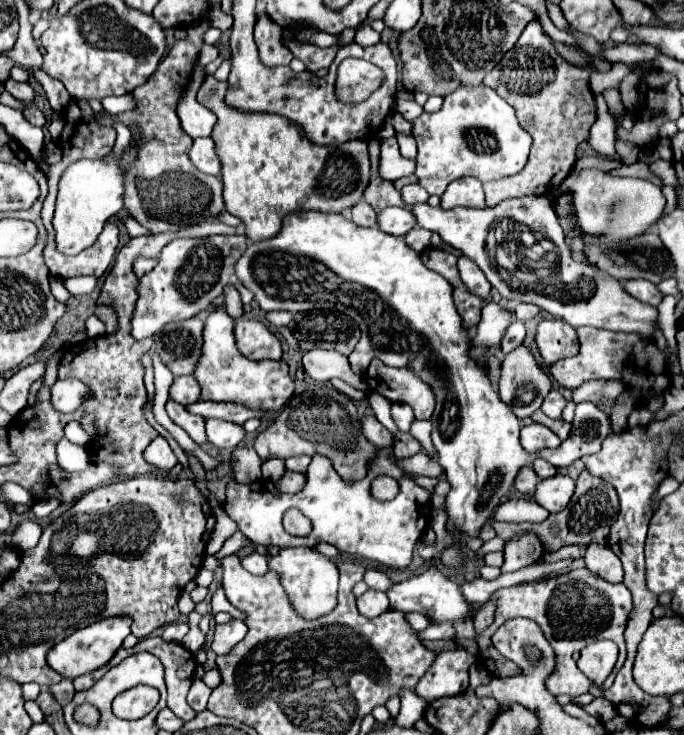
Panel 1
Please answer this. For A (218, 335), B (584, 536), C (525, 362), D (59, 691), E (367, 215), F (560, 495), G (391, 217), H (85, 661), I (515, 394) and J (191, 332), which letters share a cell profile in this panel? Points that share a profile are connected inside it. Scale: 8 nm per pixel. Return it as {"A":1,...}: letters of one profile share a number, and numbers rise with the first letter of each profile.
{"A":1,"B":2,"C":3,"D":4,"E":5,"F":6,"G":7,"H":8,"I":3,"J":9}

